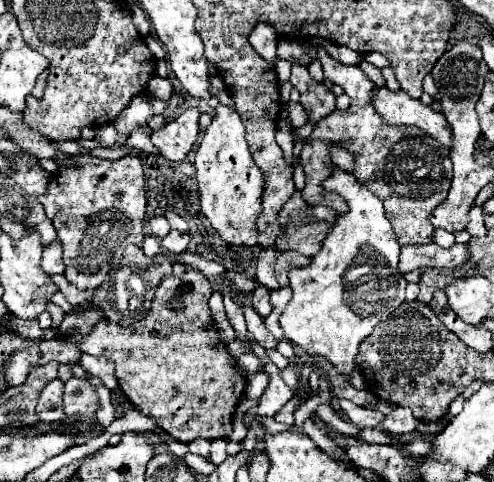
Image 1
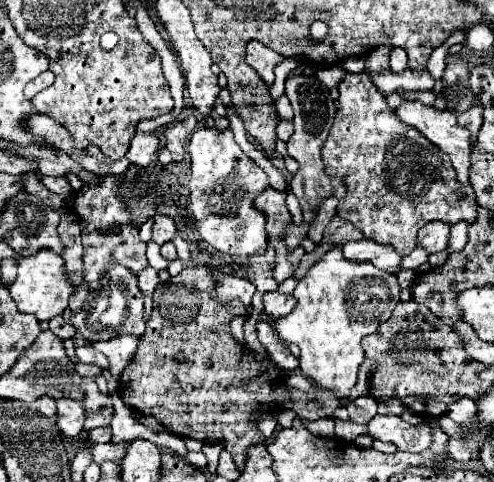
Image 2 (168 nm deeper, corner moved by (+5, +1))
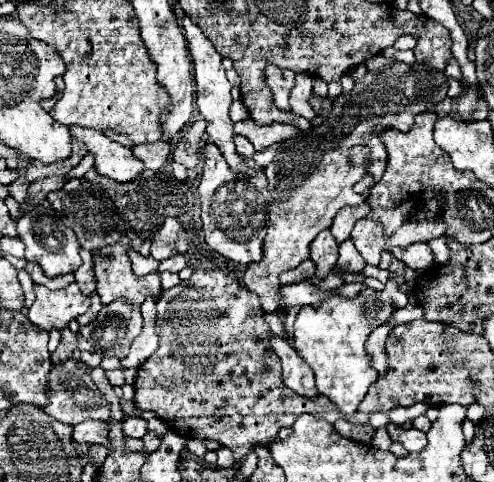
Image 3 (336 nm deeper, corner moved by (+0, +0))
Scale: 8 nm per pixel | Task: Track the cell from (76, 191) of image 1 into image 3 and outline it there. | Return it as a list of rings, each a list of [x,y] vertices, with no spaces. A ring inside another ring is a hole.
[[[124,234],[122,240],[118,244],[112,246],[106,246],[102,248],[102,252],[96,252],[94,254],[94,270],[96,270],[96,280],[98,280],[98,294],[102,298],[102,304],[112,304],[114,300],[118,298],[124,298],[126,302],[134,304],[134,306],[140,306],[148,296],[152,296],[154,300],[160,298],[162,294],[162,284],[160,284],[160,276],[158,274],[148,274],[148,276],[136,276],[130,268],[130,260],[128,260],[128,254],[126,254],[126,248],[130,246],[130,238]],[[102,254],[108,254],[112,256],[110,260],[108,258],[102,258]]]

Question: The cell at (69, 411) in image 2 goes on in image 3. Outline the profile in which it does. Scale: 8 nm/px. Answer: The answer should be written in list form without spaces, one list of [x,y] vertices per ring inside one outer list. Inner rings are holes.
[[[88,420],[88,422],[82,422],[78,426],[74,426],[74,440],[78,444],[100,444],[100,446],[106,446],[106,448],[112,448],[108,444],[108,426],[104,422],[94,422],[94,420]]]

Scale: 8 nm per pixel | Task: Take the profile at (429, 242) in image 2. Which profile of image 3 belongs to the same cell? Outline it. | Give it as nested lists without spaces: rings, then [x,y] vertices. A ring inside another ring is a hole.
[[[418,242],[418,244],[412,244],[412,246],[406,246],[406,248],[392,248],[390,254],[404,262],[408,268],[412,270],[426,270],[432,266],[432,250],[428,248],[426,242]]]

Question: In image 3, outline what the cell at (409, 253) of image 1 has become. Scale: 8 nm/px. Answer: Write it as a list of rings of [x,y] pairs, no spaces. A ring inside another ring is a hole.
[[[344,240],[340,244],[340,258],[336,262],[334,272],[360,272],[364,268],[364,258],[358,254],[358,250],[354,248],[352,240]]]

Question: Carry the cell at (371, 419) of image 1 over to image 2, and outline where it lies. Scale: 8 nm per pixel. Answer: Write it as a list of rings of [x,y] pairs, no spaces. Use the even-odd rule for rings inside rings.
[[[375,415],[367,423],[367,433],[373,439],[391,441],[397,445],[397,449],[409,453],[423,453],[423,449],[431,445],[431,425],[427,421],[409,425],[395,415]]]

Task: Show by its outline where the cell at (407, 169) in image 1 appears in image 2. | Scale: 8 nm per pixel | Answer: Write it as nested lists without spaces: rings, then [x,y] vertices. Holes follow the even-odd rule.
[[[347,73],[339,89],[339,111],[335,115],[335,121],[331,125],[329,137],[321,149],[321,157],[325,163],[325,173],[339,177],[347,193],[337,205],[337,215],[345,221],[351,221],[355,227],[359,227],[365,235],[365,239],[377,241],[377,243],[389,243],[397,247],[401,255],[409,255],[417,247],[417,231],[429,223],[429,221],[447,221],[447,223],[459,223],[469,221],[473,223],[477,217],[477,203],[475,193],[471,187],[459,185],[455,177],[455,169],[447,157],[437,145],[431,145],[417,129],[405,125],[395,117],[395,113],[385,103],[385,97],[377,91],[377,99],[371,99],[371,93],[375,89],[373,81],[367,73]]]

